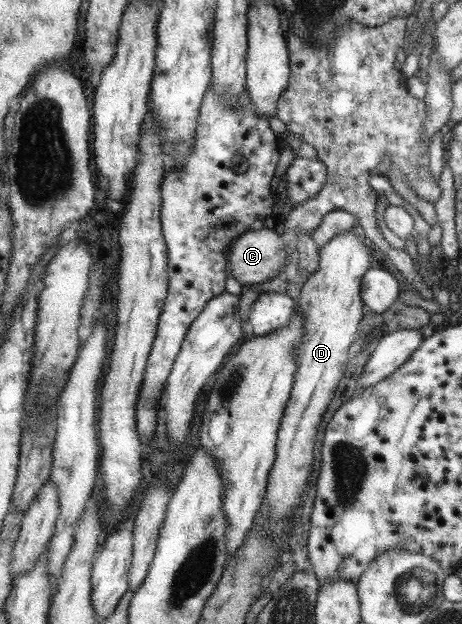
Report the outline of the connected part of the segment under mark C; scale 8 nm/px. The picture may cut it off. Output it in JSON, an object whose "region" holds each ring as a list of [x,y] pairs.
{"region":[[[270,224],[259,231],[246,230],[231,242],[226,260],[227,271],[240,286],[254,286],[255,283],[263,283],[280,275],[281,266],[287,259],[285,241],[273,231]]]}

